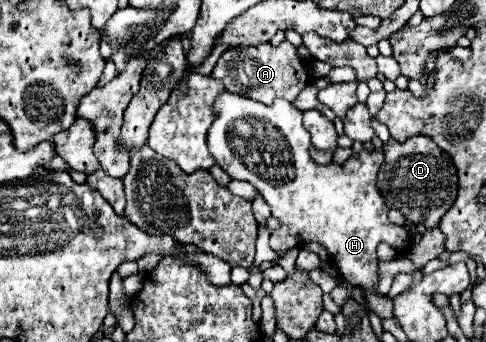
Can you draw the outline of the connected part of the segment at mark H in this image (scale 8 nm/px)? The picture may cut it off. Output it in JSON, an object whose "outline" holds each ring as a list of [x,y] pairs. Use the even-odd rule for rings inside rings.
{"outline":[[[223,92],[215,100],[217,118],[209,128],[207,144],[209,152],[215,156],[217,164],[231,176],[239,180],[247,180],[253,184],[271,206],[271,216],[281,222],[281,228],[271,232],[271,248],[277,256],[297,246],[297,236],[303,242],[319,242],[325,246],[331,264],[337,268],[339,276],[351,286],[359,286],[365,292],[368,309],[381,319],[384,318],[384,308],[393,308],[390,298],[377,294],[377,256],[375,246],[379,242],[407,242],[409,232],[403,226],[391,224],[387,218],[387,204],[377,188],[377,172],[383,164],[383,152],[363,150],[361,154],[353,154],[343,166],[317,166],[309,156],[309,132],[303,128],[303,112],[297,110],[289,100],[277,98],[273,106],[265,106],[255,100],[247,100],[243,96]]]}

